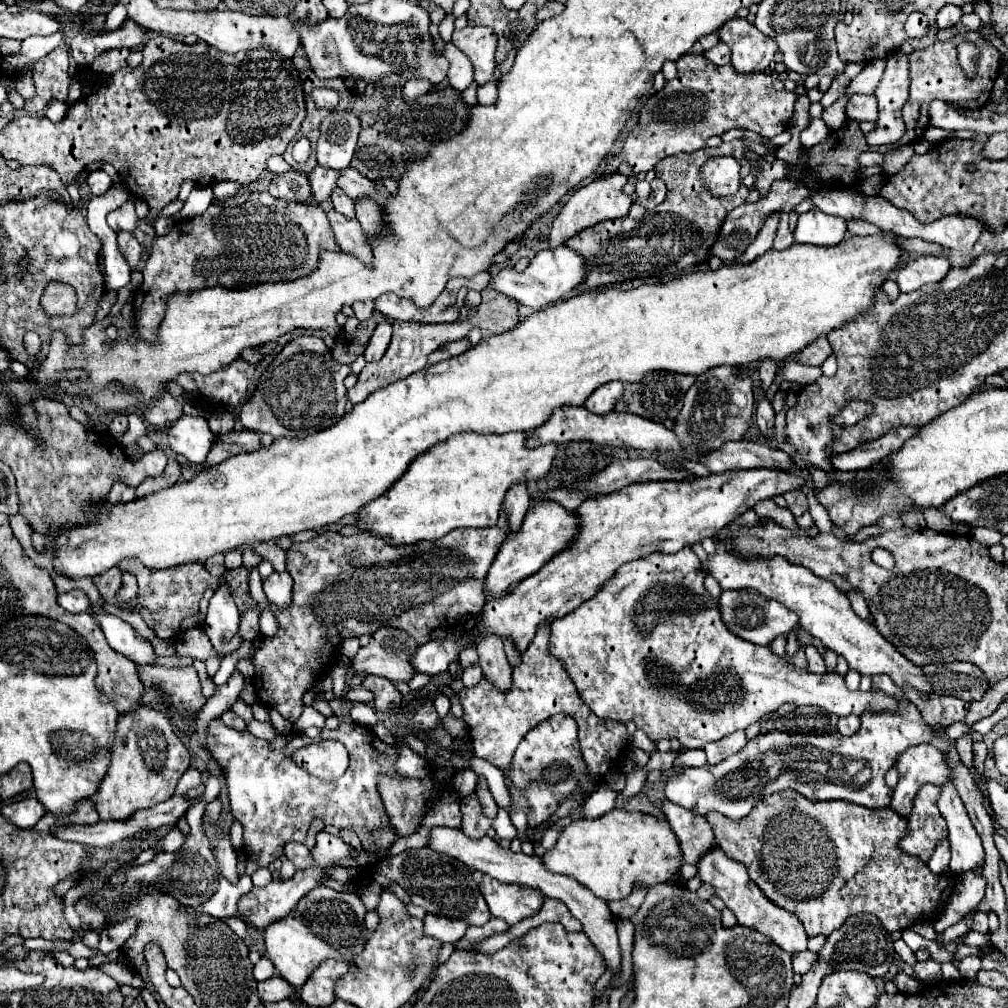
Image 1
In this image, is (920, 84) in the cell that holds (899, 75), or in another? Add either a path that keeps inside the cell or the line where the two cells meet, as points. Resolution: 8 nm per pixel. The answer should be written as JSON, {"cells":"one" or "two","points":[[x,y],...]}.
{"cells":"two","points":[[897,142],[906,131],[905,122],[902,118],[902,108],[908,99],[910,89],[908,56]]}

